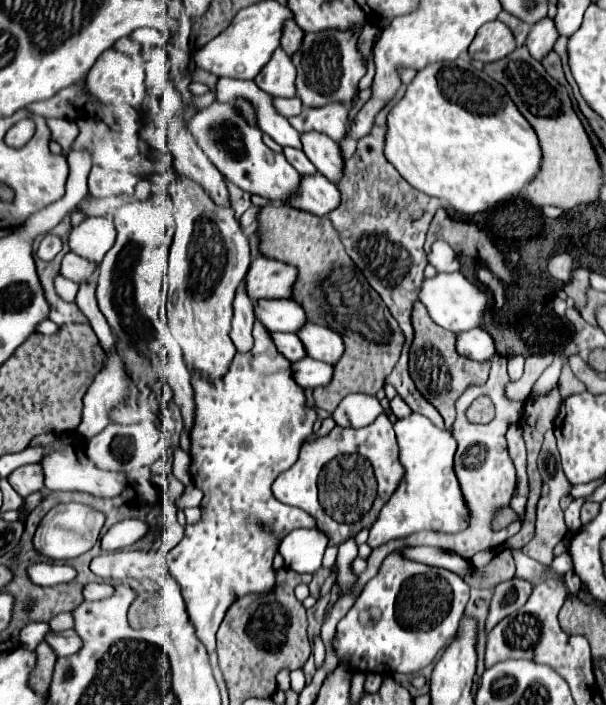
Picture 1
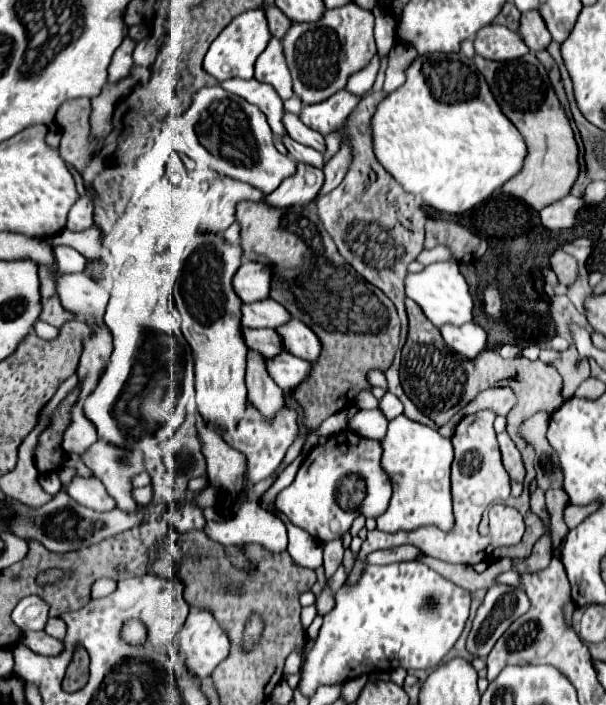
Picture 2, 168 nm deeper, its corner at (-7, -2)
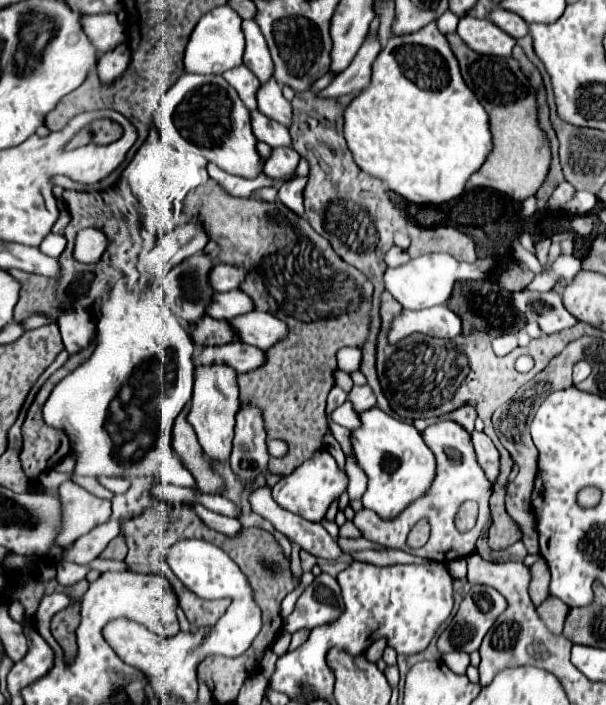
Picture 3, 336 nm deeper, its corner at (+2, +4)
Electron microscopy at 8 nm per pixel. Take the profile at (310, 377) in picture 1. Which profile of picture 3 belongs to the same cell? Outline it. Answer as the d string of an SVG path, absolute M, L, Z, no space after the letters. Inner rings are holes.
M234 342L226 346L206 346L196 358L194 364L228 364L238 374L254 372L258 366L266 364L264 350L258 350L254 346L246 346L244 342Z

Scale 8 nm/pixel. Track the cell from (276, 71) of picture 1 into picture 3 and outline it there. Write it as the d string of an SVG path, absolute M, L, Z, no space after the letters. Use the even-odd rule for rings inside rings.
M244 20L242 30L246 36L244 64L256 74L256 78L260 82L268 82L274 74L274 62L270 58L270 50L266 46L266 40L262 38L262 32L258 30L258 24L254 20Z

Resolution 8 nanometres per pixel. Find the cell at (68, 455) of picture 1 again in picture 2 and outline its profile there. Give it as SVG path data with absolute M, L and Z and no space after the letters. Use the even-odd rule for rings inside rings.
M75 476L73 482L67 486L67 494L85 508L95 512L109 512L115 508L115 500L107 494L99 478L81 478Z

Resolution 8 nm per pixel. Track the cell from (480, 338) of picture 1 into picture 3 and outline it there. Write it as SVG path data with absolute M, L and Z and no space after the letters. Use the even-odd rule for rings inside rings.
M434 306L416 312L404 310L398 318L394 318L388 340L394 344L412 332L428 334L434 338L456 338L462 334L462 320L448 306Z

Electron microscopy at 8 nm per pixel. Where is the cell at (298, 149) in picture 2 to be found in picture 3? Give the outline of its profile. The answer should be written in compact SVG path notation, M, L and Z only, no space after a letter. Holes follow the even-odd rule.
M258 110L252 112L252 130L258 140L270 144L272 148L280 148L280 146L290 148L290 132L282 124L264 118Z

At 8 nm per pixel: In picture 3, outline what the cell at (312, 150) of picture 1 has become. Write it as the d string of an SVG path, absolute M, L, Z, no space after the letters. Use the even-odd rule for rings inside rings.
M274 78L268 84L262 84L258 90L258 110L274 120L280 122L282 126L290 128L290 118L292 118L292 106L288 100L282 96L282 88L274 82Z

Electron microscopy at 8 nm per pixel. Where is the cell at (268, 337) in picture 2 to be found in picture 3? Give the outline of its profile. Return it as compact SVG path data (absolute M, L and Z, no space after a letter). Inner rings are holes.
M202 318L192 328L192 340L200 346L222 346L226 342L238 342L236 330L226 320L214 320L214 318Z

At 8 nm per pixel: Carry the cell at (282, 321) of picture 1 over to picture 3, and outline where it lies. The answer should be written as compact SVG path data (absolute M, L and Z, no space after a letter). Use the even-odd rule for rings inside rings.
M230 290L230 292L216 292L210 306L208 306L208 316L218 318L218 320L232 320L236 316L248 314L256 310L254 300L246 298L246 292L242 290Z

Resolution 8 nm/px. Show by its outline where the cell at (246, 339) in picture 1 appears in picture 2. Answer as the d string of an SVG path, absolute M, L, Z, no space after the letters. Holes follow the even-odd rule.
M259 352L247 354L247 390L249 404L259 410L263 418L275 418L277 412L285 408L283 390L267 376L263 356Z

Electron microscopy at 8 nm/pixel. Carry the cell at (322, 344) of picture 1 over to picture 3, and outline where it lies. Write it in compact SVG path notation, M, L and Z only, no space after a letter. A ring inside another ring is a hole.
M260 310L234 318L230 320L230 324L234 326L234 330L238 332L244 344L252 344L262 350L268 350L276 342L282 342L282 338L286 338L288 334L286 322L282 322L280 318L272 314L260 312Z

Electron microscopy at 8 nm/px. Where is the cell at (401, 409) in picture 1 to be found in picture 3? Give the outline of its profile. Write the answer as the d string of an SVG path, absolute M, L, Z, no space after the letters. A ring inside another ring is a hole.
M354 386L348 398L352 400L356 412L364 412L376 406L376 398L374 398L374 392L370 392L370 386Z

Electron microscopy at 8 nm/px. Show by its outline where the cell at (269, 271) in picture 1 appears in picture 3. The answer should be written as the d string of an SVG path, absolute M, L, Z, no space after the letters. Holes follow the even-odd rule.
M216 264L210 272L210 286L216 292L230 292L242 286L242 278L246 278L246 270L242 270L240 266Z

